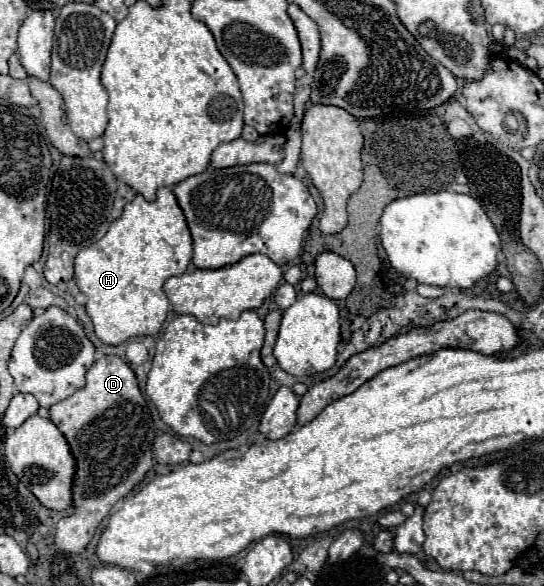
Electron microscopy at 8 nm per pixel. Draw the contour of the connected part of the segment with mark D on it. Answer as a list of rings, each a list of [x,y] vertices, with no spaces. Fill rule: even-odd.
[[[105,355],[97,359],[87,369],[85,387],[77,389],[71,397],[55,403],[49,409],[49,421],[57,425],[63,437],[69,443],[71,455],[75,457],[75,475],[73,475],[73,509],[69,517],[59,519],[55,545],[65,553],[81,553],[95,535],[99,523],[109,515],[117,501],[121,501],[137,483],[143,481],[147,471],[153,467],[153,439],[155,439],[155,425],[149,413],[145,398],[139,391],[137,379],[133,369],[117,355]]]

